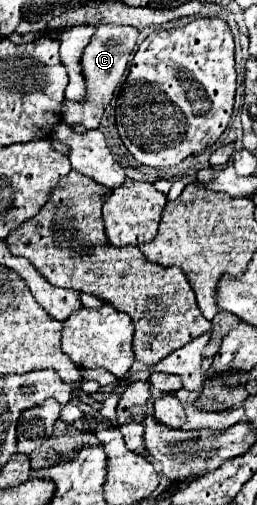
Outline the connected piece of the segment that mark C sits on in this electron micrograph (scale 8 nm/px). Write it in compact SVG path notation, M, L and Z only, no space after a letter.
M104 24L104 26L96 28L96 32L90 38L88 46L84 48L84 54L82 54L82 60L80 60L82 76L84 76L84 82L86 82L86 98L82 102L72 102L72 100L64 98L64 102L62 102L62 120L66 124L70 124L70 126L82 124L88 130L98 128L102 112L108 106L116 86L120 84L120 80L122 80L122 76L126 72L126 66L128 66L132 50L136 46L138 34L140 32L136 28L132 28L132 26Z

